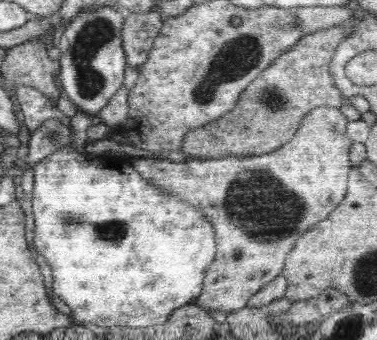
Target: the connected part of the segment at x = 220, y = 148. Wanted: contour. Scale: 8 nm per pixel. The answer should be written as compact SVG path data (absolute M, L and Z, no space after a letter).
M342 26L303 36L292 49L280 54L276 62L256 77L256 82L244 90L238 104L222 118L189 131L182 141L181 151L192 159L268 154L290 142L302 120L314 108L329 106L340 109L346 98L336 88L329 64L344 38Z

